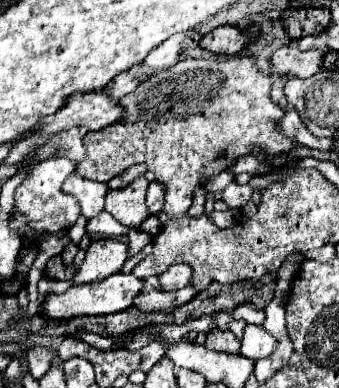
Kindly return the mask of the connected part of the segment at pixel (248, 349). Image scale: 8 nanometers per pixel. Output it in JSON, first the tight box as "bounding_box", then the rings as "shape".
{"bounding_box":[240,328,276,360],"shape":[[[248,328],[242,334],[242,350],[240,354],[244,354],[250,360],[260,360],[260,358],[268,358],[276,348],[276,338],[272,338],[270,334],[266,334],[264,328]]]}

